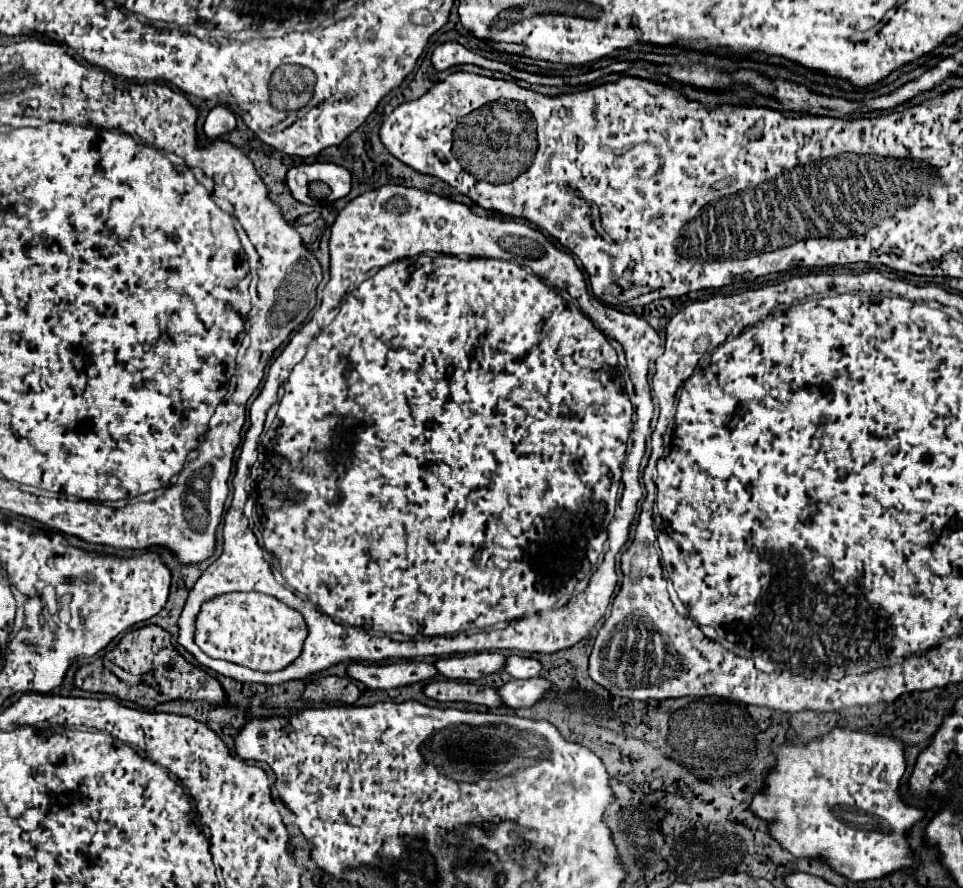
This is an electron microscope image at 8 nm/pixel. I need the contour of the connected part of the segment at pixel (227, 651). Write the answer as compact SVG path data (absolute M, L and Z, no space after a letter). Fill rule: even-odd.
M232 592L202 602L200 612L196 616L194 642L210 658L228 660L260 672L274 672L286 668L292 660L300 656L306 636L308 626L298 610L286 606L270 594Z

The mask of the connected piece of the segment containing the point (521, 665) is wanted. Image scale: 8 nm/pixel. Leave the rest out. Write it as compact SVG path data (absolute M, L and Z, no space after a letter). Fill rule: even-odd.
M508 656L504 662L504 670L512 676L512 678L532 678L538 676L542 666L538 660L530 658L530 656Z

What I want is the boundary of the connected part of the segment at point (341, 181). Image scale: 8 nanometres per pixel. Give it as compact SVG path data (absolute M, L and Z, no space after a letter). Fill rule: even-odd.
M314 162L292 166L286 184L292 196L302 204L334 202L350 192L352 176L344 166L332 162Z

